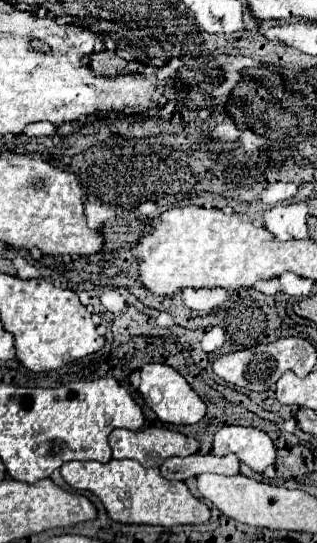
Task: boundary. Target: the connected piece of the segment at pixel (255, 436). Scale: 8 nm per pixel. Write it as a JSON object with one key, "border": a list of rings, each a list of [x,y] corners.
{"border":[[[226,425],[214,435],[212,453],[218,457],[234,453],[256,473],[264,473],[264,469],[274,465],[276,459],[276,447],[264,431],[234,425]]]}

